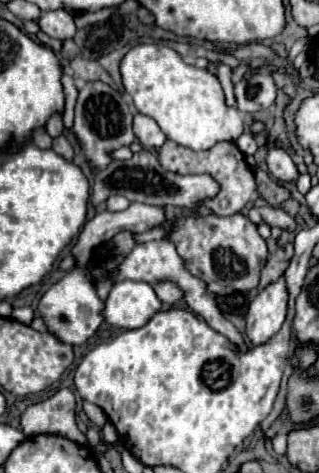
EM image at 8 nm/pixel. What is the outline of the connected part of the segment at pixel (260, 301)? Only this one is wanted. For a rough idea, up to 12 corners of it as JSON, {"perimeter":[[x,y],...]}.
{"perimeter":[[280,276],[250,302],[246,334],[264,344],[288,314],[286,278]]}

